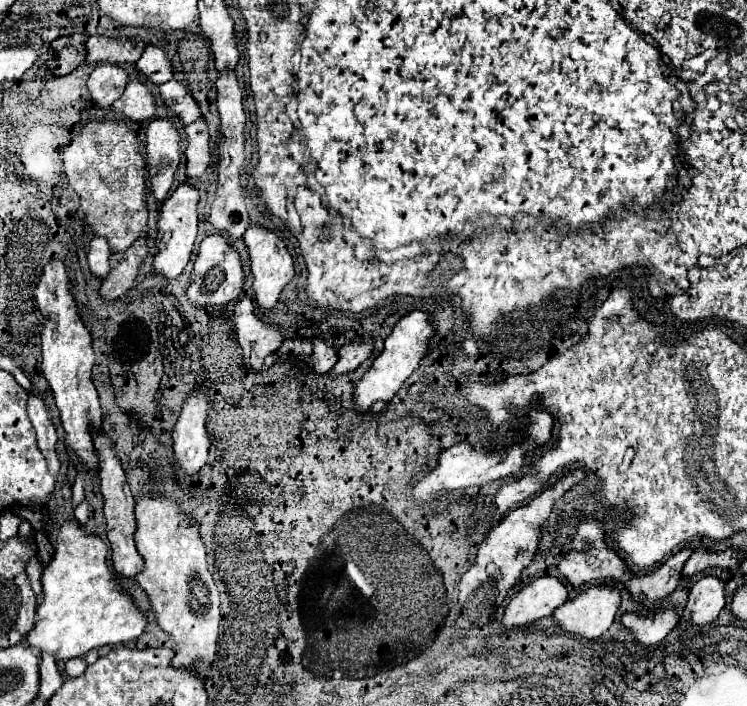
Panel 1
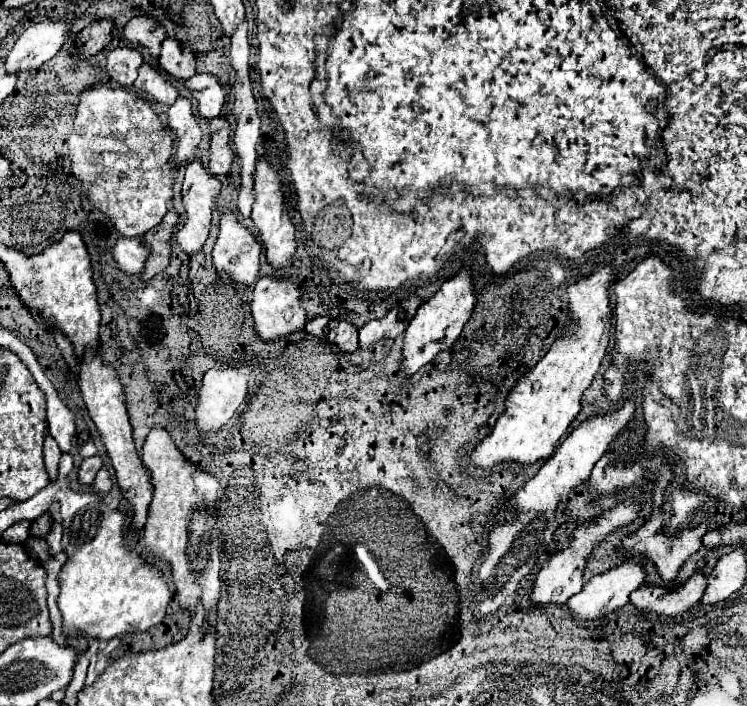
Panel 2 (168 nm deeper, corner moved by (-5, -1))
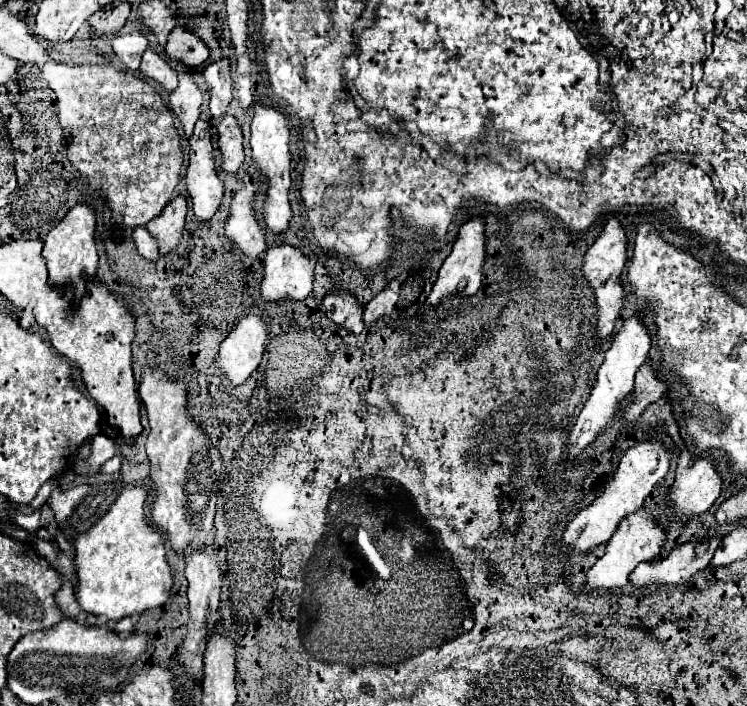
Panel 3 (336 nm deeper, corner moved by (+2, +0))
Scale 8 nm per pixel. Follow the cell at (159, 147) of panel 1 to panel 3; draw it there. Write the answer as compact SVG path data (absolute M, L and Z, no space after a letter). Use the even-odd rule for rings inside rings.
M191 72L179 76L179 86L169 96L169 110L179 118L187 136L193 134L193 126L201 114L201 104L205 100L205 92L195 84Z

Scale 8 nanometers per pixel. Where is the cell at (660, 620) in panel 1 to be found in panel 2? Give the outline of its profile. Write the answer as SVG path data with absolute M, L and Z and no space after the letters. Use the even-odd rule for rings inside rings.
M696 573L684 585L672 589L640 585L630 595L630 603L644 611L676 617L684 611L690 611L700 601L704 589L706 589L706 577L702 573Z

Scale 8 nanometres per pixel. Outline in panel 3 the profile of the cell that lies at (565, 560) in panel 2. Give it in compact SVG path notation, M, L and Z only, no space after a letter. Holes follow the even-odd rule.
M657 438L637 442L633 448L629 448L623 454L623 458L619 462L619 468L617 468L613 480L603 490L603 494L597 500L593 500L587 508L579 510L575 514L575 518L567 524L567 530L563 534L563 544L571 544L577 552L587 554L597 544L607 542L611 538L611 534L617 530L619 522L627 514L633 514L635 510L641 508L645 498L651 494L651 488L659 480L663 480L663 476L667 474L669 464L671 464L671 452Z

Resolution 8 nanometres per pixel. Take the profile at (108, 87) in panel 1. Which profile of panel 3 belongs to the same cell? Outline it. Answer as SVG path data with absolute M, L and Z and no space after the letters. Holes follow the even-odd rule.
M133 30L121 36L113 38L113 50L115 54L129 66L131 70L137 70L141 64L141 56L149 46L149 34L143 30Z

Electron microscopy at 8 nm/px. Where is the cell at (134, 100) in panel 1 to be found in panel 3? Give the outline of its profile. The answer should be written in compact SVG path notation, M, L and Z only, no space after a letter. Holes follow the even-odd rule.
M149 46L149 48L145 50L139 72L141 72L145 78L155 80L157 84L161 84L167 92L173 92L175 86L177 86L177 76L179 76L179 72L167 62L165 56L159 54L157 48L153 48L153 46Z

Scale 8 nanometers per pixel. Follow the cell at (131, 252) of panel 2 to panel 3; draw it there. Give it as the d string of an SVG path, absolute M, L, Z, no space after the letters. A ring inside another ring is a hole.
M135 228L133 240L135 240L137 250L139 250L139 254L141 254L143 258L147 258L147 260L157 260L157 258L161 256L161 254L159 254L159 244L157 244L157 240L149 234L147 228Z

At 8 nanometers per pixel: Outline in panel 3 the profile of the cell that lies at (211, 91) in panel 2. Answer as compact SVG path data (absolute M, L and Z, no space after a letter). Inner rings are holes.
M217 60L209 66L205 66L203 76L209 84L209 94L211 94L211 102L209 102L209 110L215 118L223 116L229 102L233 100L233 80L231 80L231 68L229 68L229 60Z

